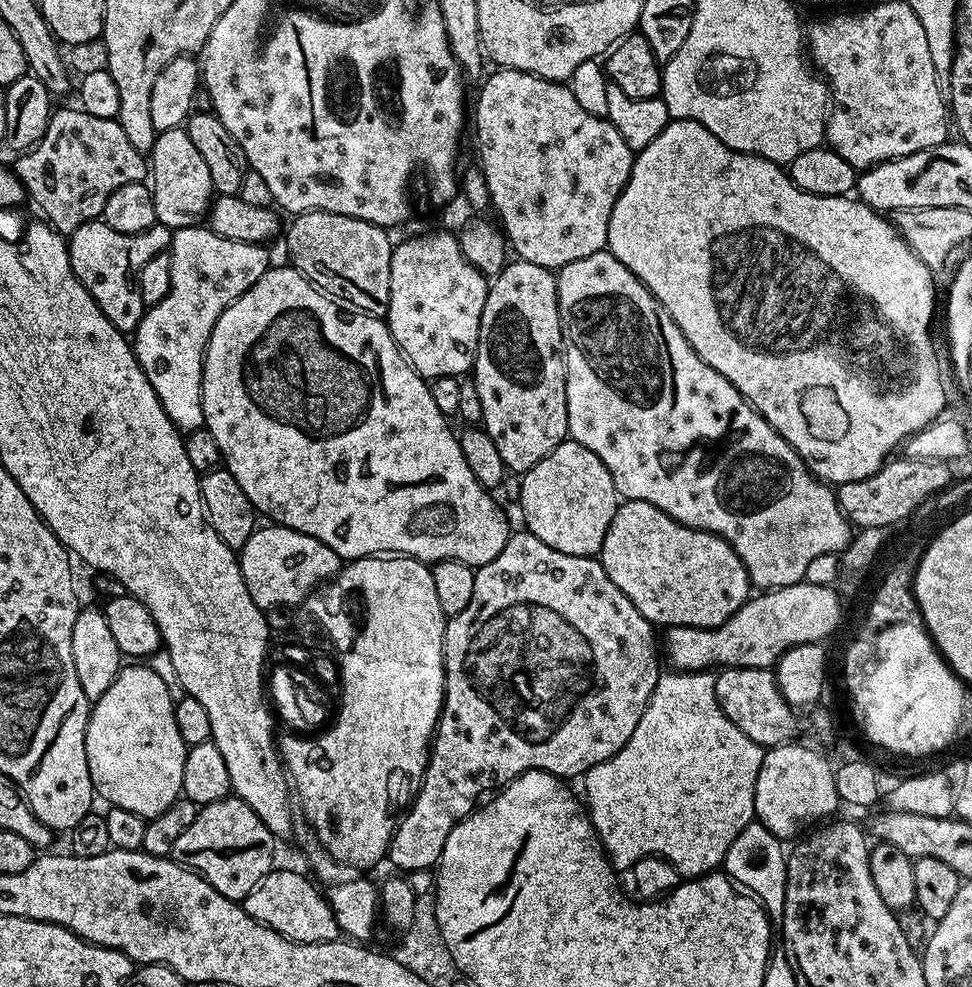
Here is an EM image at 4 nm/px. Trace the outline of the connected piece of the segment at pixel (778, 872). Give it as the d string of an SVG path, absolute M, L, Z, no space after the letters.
M753 820L734 838L726 852L722 865L728 878L739 887L746 889L763 905L773 929L784 926L786 870L788 869L786 850L783 841L765 828L760 821Z

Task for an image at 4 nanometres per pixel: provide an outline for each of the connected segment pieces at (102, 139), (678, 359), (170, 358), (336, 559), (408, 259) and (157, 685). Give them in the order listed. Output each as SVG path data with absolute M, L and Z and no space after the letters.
M80 106L57 107L48 120L46 134L34 147L19 153L17 160L14 171L27 199L40 207L41 217L61 234L71 234L78 226L101 219L106 198L118 186L144 182L150 176L145 153L134 150L119 120L94 117Z
M605 250L590 254L590 258L570 262L556 272L556 289L560 325L564 335L568 434L571 439L586 446L586 450L602 458L602 466L610 470L610 478L614 478L616 491L624 500L645 500L650 502L650 506L658 506L658 510L670 514L670 518L674 518L680 524L720 536L732 547L734 554L742 558L748 571L748 579L760 590L785 588L801 583L807 577L804 575L807 574L808 567L815 560L820 560L831 552L839 554L847 548L848 541L854 535L854 528L840 509L835 491L825 481L812 475L808 465L793 450L790 442L786 442L786 438L782 438L782 434L778 434L774 426L766 422L763 414L756 411L725 376L718 374L718 370L714 370L706 362L702 362L702 358L698 358L698 354L692 349L672 315L664 308L664 303L629 268L622 266L617 256Z
M208 226L177 228L172 233L170 257L172 265L168 268L168 276L172 279L172 289L145 311L142 322L138 322L130 343L135 352L150 386L154 386L154 394L158 394L158 402L162 402L162 410L179 428L187 434L204 427L204 407L202 406L202 378L204 377L204 349L210 342L210 334L218 322L218 318L238 299L262 274L270 267L267 247L264 244L250 242L234 242L230 238L222 238Z
M257 527L246 546L239 549L240 573L246 582L246 590L256 605L263 609L299 606L316 587L319 589L335 577L342 567L342 557L330 550L330 546L318 542L318 538L310 538L298 530L267 527Z
M428 232L425 236L412 236L409 240L402 241L401 244L399 241L399 243L393 247L392 257L390 258L390 302L388 303L386 323L390 334L394 338L394 342L400 347L400 351L403 352L405 360L411 364L412 369L414 369L419 376L431 382L443 376L455 376L460 378L475 369L478 334L480 333L480 323L482 322L482 306L486 306L489 283L489 277L483 276L462 254L462 246L460 245L459 239L457 239L453 233L451 236L448 232Z
M140 662L121 667L110 690L102 694L92 705L88 714L86 730L86 762L90 766L90 778L94 792L114 808L130 810L134 814L151 818L162 814L176 800L181 799L182 766L186 766L189 745L182 742L178 725L174 722L174 702L166 682L154 674L154 670Z

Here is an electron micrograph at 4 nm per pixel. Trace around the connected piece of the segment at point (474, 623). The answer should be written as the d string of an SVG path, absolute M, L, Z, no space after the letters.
M513 531L508 537L506 546L502 546L502 554L498 554L494 562L486 562L476 569L474 594L470 597L466 610L462 610L462 614L451 617L445 623L444 709L440 711L440 723L436 726L434 739L430 745L424 781L420 783L420 789L413 796L412 803L399 817L396 830L392 833L392 841L388 844L387 863L392 863L396 867L393 869L404 874L435 869L440 863L446 838L450 838L450 830L454 830L458 821L465 820L472 813L477 807L476 799L483 792L491 793L530 770L549 772L551 776L561 778L569 778L568 776L580 778L595 764L606 762L611 756L618 754L618 750L626 746L630 734L634 734L634 726L638 726L638 718L642 718L648 701L654 694L654 686L662 674L662 660L658 655L658 636L652 632L655 632L653 624L636 609L630 598L626 598L626 594L622 594L622 590L618 590L618 586L614 586L614 582L610 582L610 574L606 574L599 559L562 554L546 546L546 542L542 542L533 532Z

